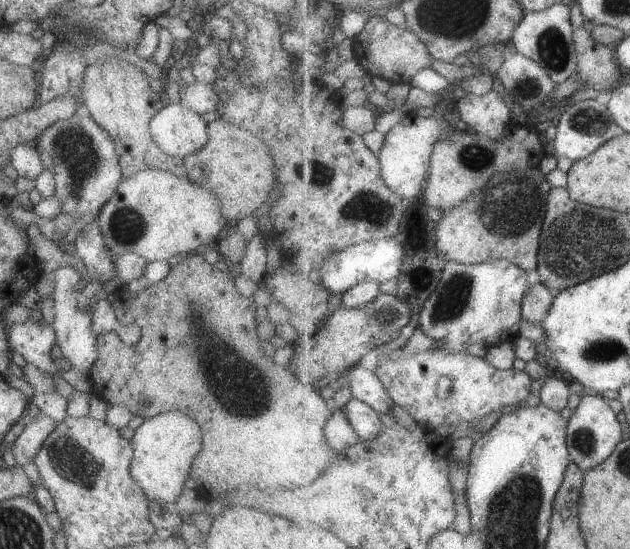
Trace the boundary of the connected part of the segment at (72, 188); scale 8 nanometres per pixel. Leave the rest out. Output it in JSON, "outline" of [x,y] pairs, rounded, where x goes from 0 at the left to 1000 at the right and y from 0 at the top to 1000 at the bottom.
{"outline":[[[124,204],[111,215],[81,226],[75,235],[67,239],[59,260],[52,262],[59,262],[59,270],[65,277],[71,275],[76,284],[81,284],[81,313],[84,315],[87,341],[84,359],[94,368],[95,386],[105,388],[106,392],[125,393],[102,432],[103,439],[116,443],[117,435],[149,404],[163,372],[179,355],[183,342],[186,342],[187,335],[198,322],[192,315],[187,290],[181,277],[179,259],[140,209]]]}

